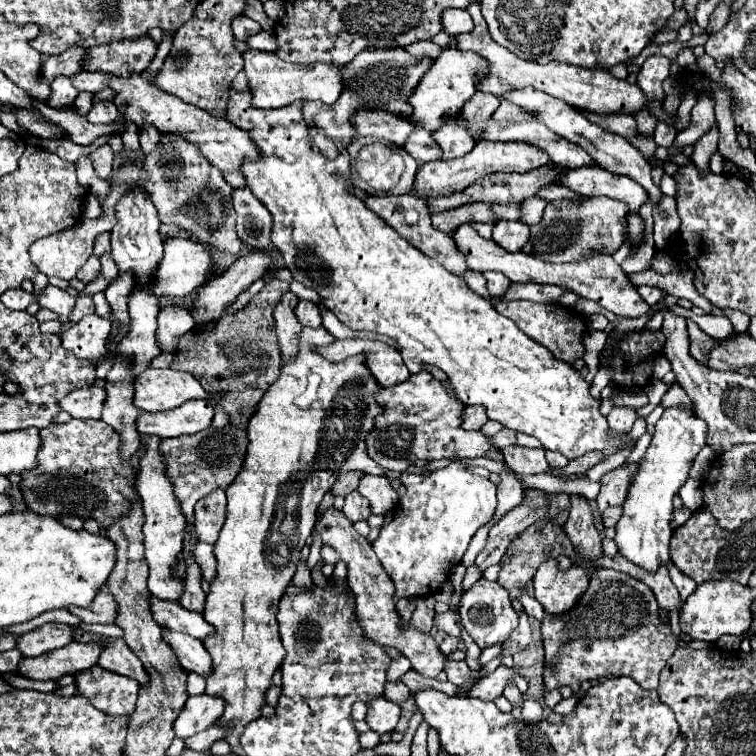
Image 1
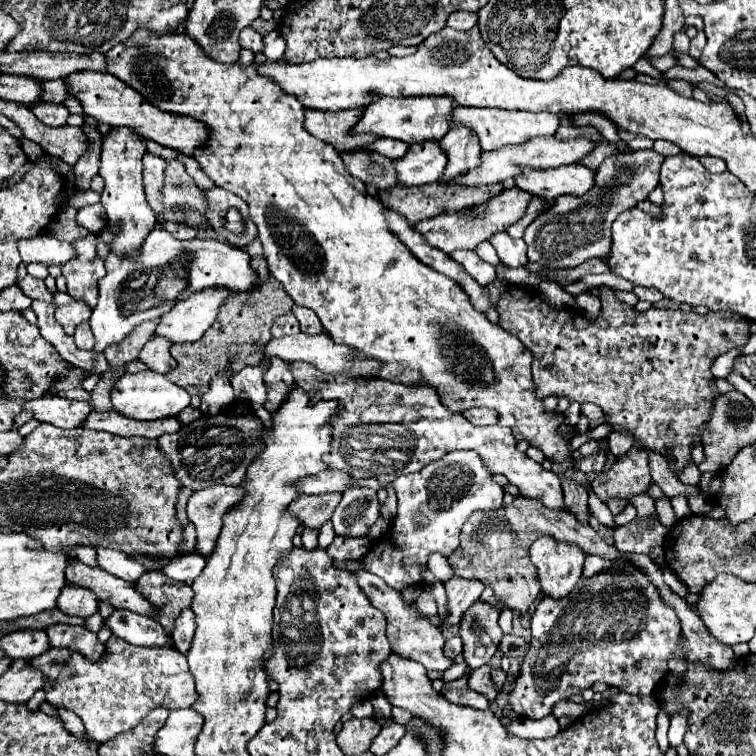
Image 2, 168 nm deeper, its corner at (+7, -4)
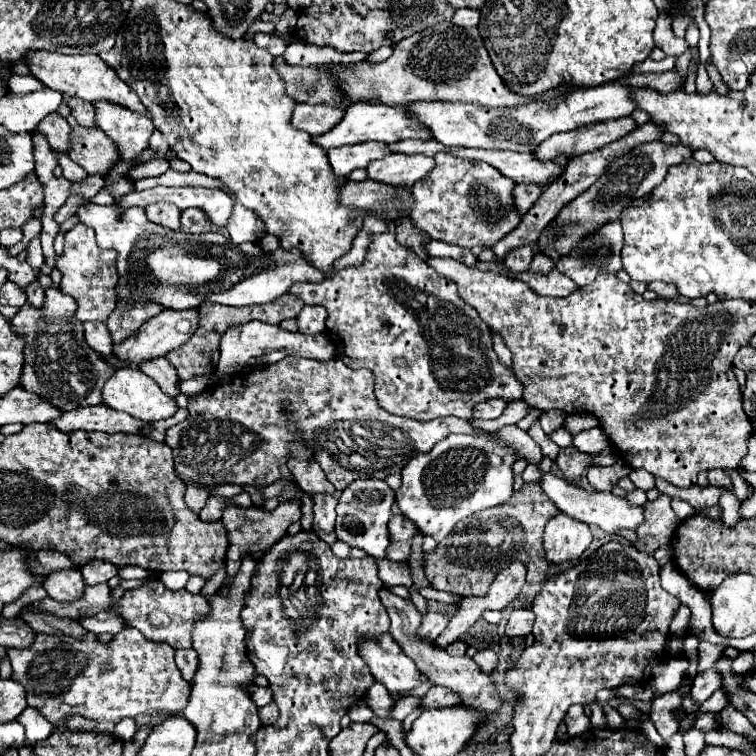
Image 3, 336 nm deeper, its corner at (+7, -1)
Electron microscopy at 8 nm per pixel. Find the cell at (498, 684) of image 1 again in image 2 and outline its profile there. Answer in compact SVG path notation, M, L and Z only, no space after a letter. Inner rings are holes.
M464 687L464 689L448 689L444 693L444 697L450 703L456 705L464 705L464 707L474 707L474 709L486 709L486 697L482 697L480 693L474 693L472 689Z

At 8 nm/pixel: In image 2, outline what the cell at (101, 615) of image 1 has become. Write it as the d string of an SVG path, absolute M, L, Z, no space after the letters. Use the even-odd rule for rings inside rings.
M64 585L62 593L58 595L56 601L58 609L66 615L80 615L80 617L90 617L92 613L98 611L98 599L94 591L82 589L80 585Z

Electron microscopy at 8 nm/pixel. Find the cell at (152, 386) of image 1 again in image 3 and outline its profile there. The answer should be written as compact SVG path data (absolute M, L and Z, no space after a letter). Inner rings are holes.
M136 366L118 368L112 374L112 378L106 382L106 386L102 390L102 398L104 398L106 406L110 406L114 410L122 410L122 412L130 414L132 418L138 418L144 422L156 422L156 420L170 418L178 410L176 398L170 398L166 392L162 392L162 388L152 378L142 374Z

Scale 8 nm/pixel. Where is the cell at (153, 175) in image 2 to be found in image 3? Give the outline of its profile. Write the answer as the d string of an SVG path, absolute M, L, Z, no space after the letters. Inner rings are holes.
M158 202L158 204L150 204L146 206L146 216L170 230L178 230L180 226L180 208L174 206L172 202Z

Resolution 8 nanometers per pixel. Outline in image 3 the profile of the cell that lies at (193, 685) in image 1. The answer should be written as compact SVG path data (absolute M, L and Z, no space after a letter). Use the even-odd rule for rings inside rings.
M136 628L122 630L106 644L100 642L94 634L88 634L82 640L76 640L72 636L38 634L30 648L24 648L24 650L10 648L6 650L6 654L14 668L12 678L24 684L26 688L28 706L38 708L50 722L58 726L62 724L62 718L66 714L80 714L88 720L94 720L100 732L112 734L114 726L124 718L134 720L136 716L142 716L142 714L154 716L154 714L182 712L190 698L190 686L186 686L186 680L182 678L182 672L174 662L174 648L166 642L148 640Z

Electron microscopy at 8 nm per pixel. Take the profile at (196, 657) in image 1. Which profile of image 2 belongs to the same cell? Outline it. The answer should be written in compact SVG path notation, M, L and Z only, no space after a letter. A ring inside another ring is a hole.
M114 609L112 615L104 621L112 635L130 641L132 645L168 645L172 643L162 625L154 623L146 615L138 615L134 611Z

